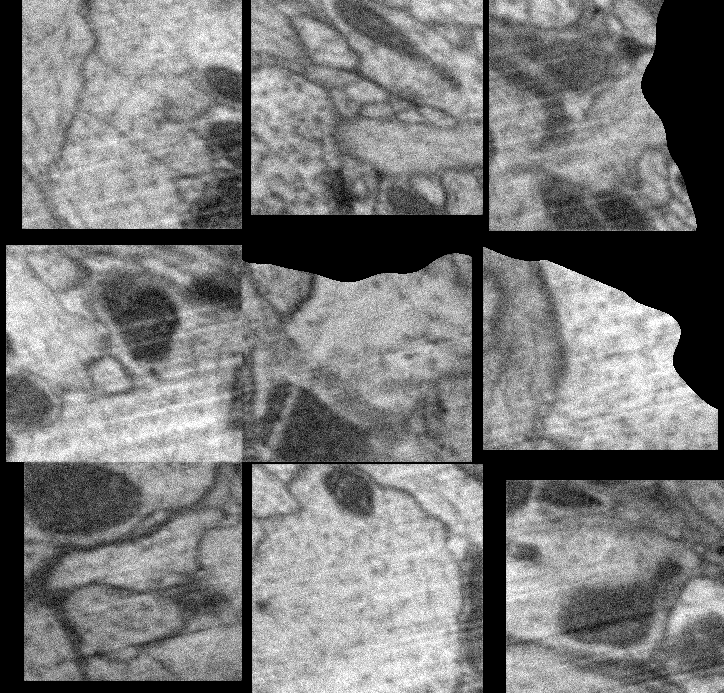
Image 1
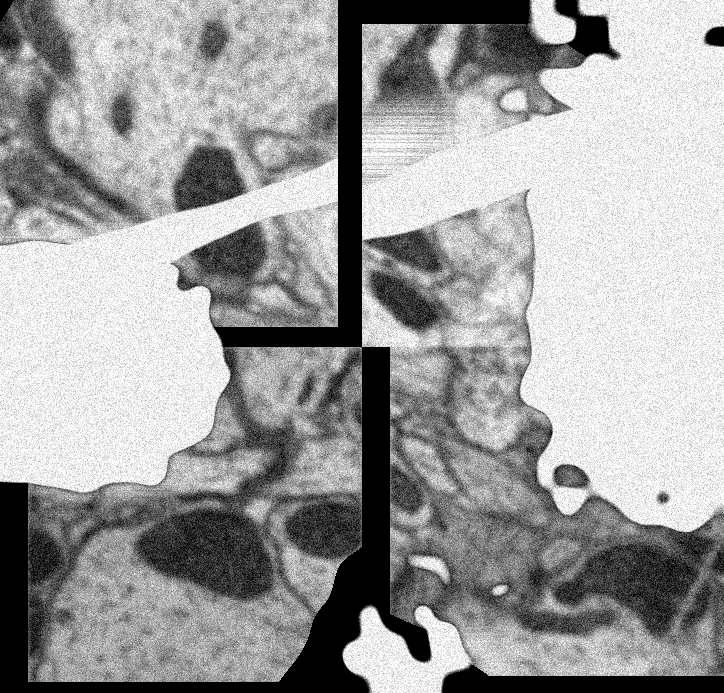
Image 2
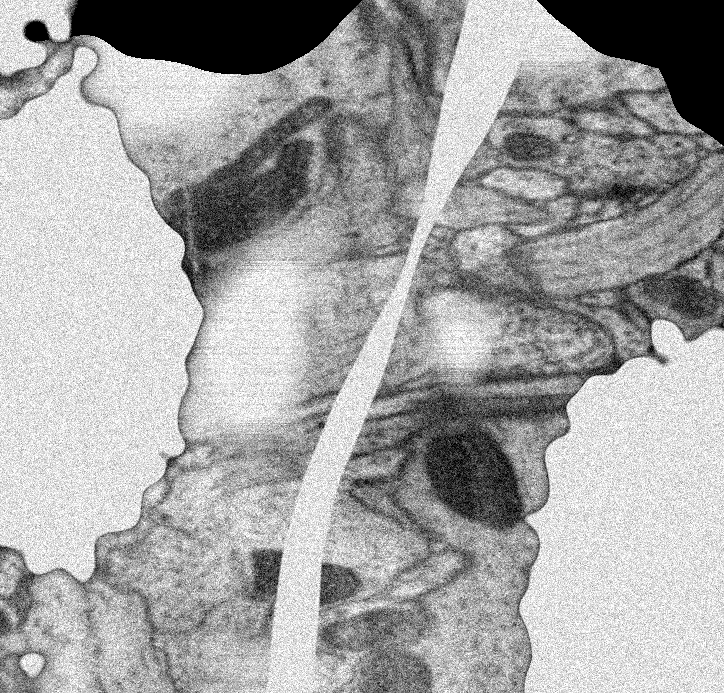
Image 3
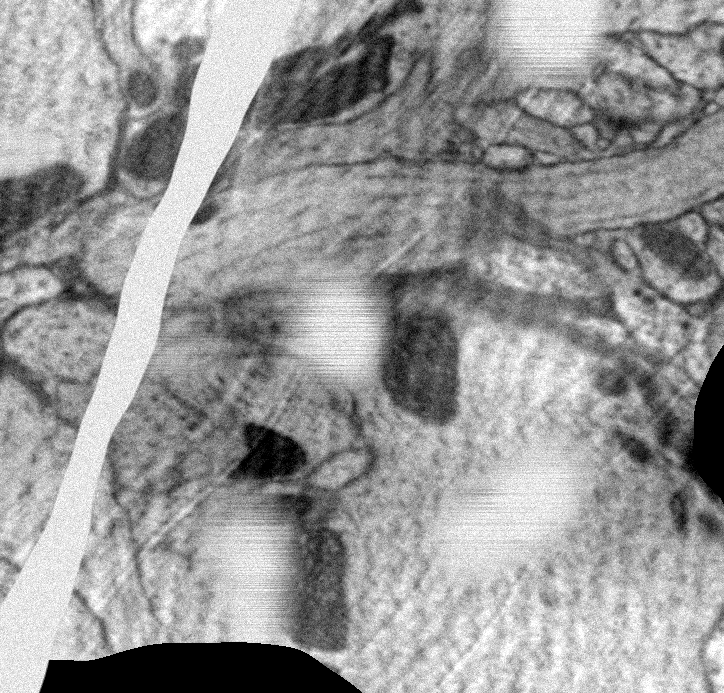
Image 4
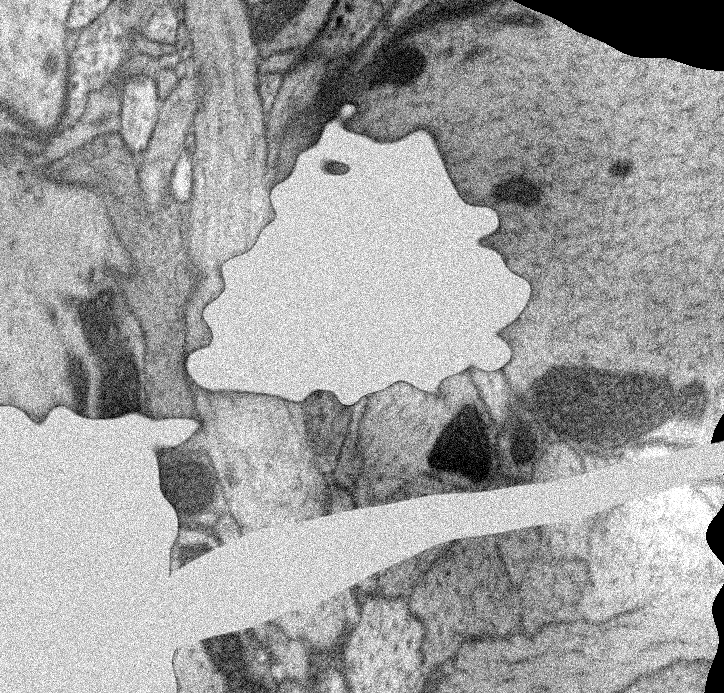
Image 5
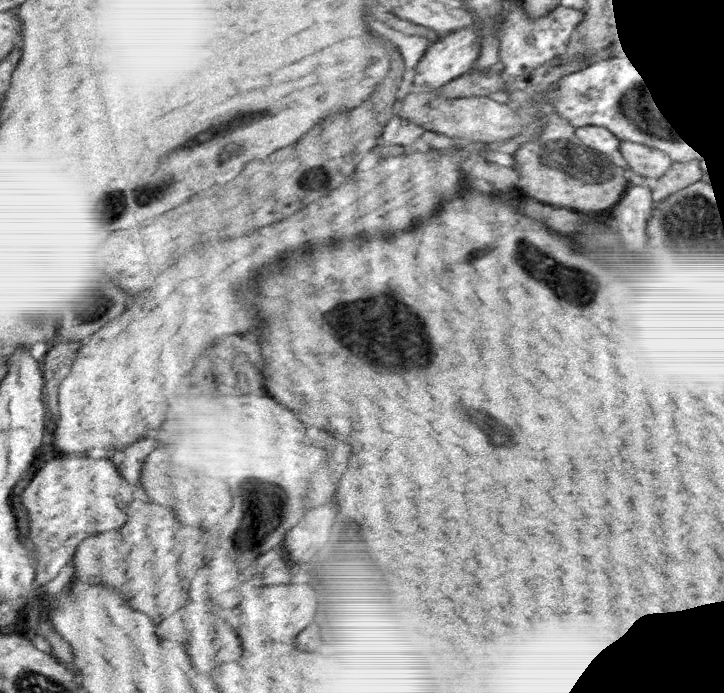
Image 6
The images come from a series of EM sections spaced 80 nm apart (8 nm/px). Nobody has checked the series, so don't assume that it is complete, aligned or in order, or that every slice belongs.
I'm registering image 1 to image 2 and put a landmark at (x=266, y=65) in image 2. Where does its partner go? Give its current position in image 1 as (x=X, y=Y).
(x=109, y=453)

